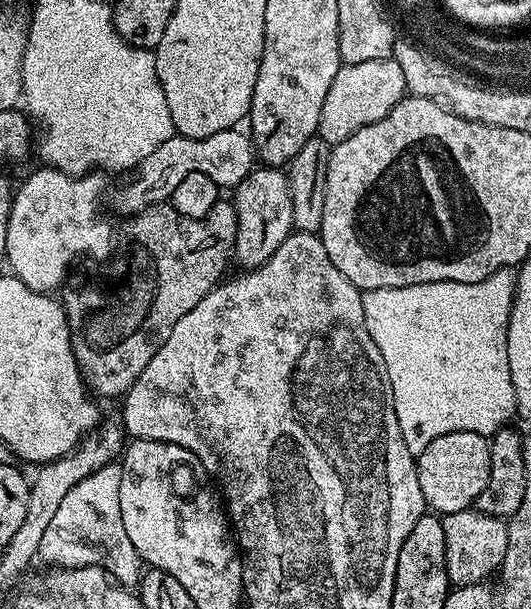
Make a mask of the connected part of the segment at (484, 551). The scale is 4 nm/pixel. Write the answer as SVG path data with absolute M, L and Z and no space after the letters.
M477 509L441 516L446 546L446 572L451 588L485 584L489 575L501 568L508 549L507 520L486 515Z

